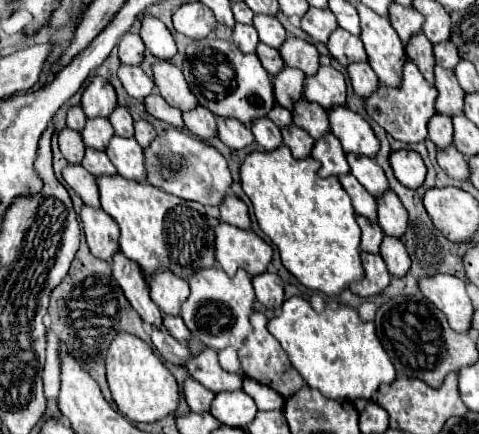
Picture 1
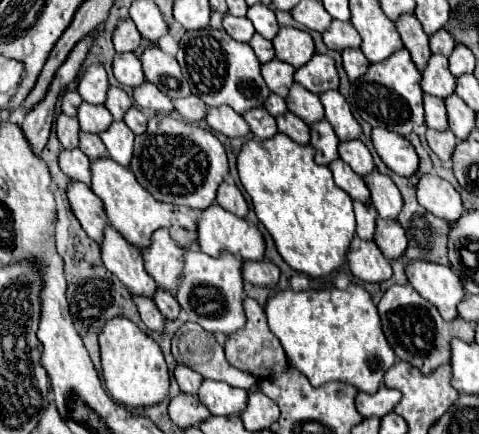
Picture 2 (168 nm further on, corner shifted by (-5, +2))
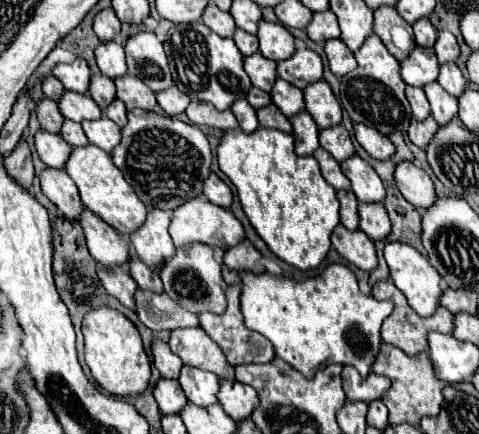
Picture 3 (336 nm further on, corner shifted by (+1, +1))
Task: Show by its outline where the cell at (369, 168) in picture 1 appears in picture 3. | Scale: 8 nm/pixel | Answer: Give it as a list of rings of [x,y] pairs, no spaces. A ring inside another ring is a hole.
[[[337,125],[337,127],[331,127],[331,129],[323,129],[319,133],[319,143],[339,163],[343,163],[343,161],[347,161],[349,157],[355,155],[355,147],[353,147],[351,137],[349,137],[349,133],[345,131],[343,125]]]

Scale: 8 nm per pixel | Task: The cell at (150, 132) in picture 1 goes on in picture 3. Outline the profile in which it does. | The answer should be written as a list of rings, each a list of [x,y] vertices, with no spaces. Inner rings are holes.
[[[115,99],[113,105],[109,105],[109,107],[105,109],[105,115],[107,115],[111,121],[115,121],[119,127],[123,127],[123,125],[127,123],[127,109],[125,109],[123,101],[119,101],[119,99]]]

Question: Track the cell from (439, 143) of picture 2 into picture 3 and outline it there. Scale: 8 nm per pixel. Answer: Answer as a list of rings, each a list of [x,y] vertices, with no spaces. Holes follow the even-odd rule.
[[[429,117],[429,119],[425,119],[425,121],[411,121],[407,133],[409,133],[409,139],[411,139],[417,147],[425,149],[425,147],[429,145],[429,141],[435,137],[437,131],[439,131],[439,125],[433,121],[433,117]]]

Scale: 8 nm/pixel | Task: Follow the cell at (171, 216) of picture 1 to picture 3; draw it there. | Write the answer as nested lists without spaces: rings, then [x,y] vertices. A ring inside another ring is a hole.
[[[95,145],[73,149],[65,171],[75,181],[83,205],[89,211],[93,211],[95,215],[99,215],[113,229],[117,229],[121,235],[131,235],[145,223],[147,207],[135,195],[133,187],[125,181],[123,173],[113,165],[111,155],[107,155],[103,149],[99,149]]]

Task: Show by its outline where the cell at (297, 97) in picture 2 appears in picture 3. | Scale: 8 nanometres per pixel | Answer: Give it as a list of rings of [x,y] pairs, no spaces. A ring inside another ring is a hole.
[[[277,79],[275,81],[275,87],[271,91],[271,97],[273,97],[273,103],[279,107],[279,111],[285,115],[285,117],[295,117],[297,113],[305,111],[305,101],[303,101],[303,91],[297,89],[295,85],[289,85],[287,81],[283,79]]]

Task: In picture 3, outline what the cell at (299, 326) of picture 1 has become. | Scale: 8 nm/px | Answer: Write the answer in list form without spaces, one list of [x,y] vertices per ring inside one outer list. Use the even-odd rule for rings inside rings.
[[[329,265],[319,277],[305,281],[273,277],[269,273],[243,273],[241,279],[241,313],[245,317],[245,325],[265,335],[273,343],[275,355],[289,363],[293,369],[297,369],[303,377],[311,379],[319,369],[331,363],[351,365],[361,373],[361,377],[367,377],[371,373],[377,353],[381,349],[381,325],[383,319],[391,313],[391,303],[363,295],[351,269],[347,269],[345,265]]]

